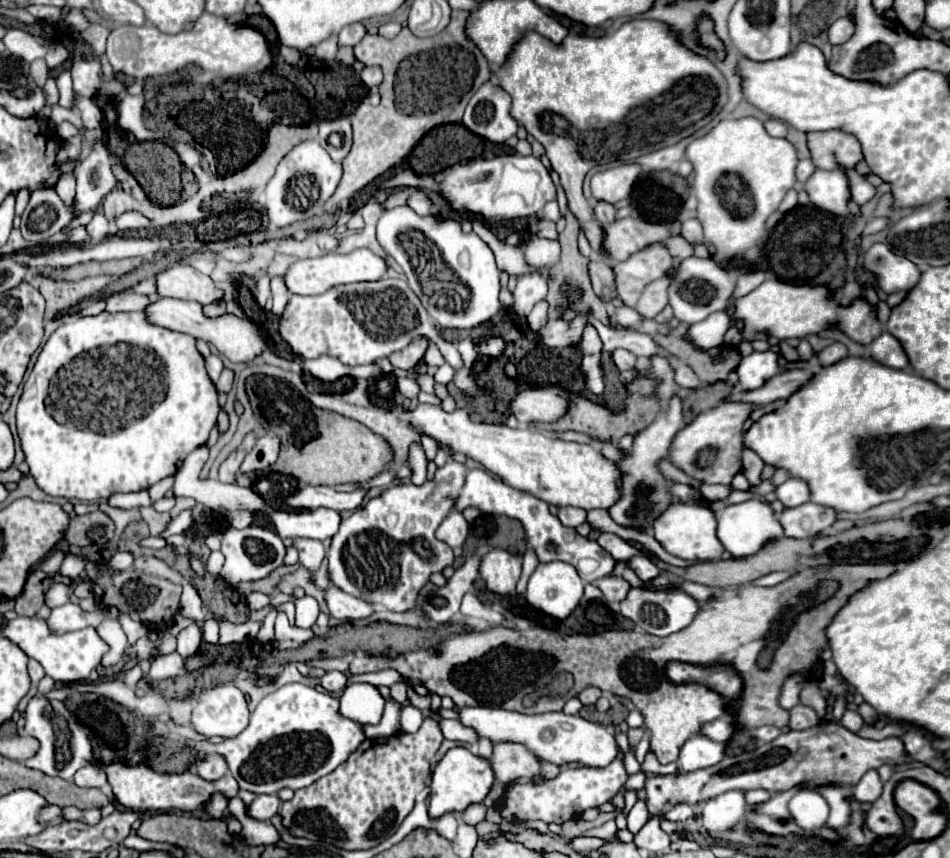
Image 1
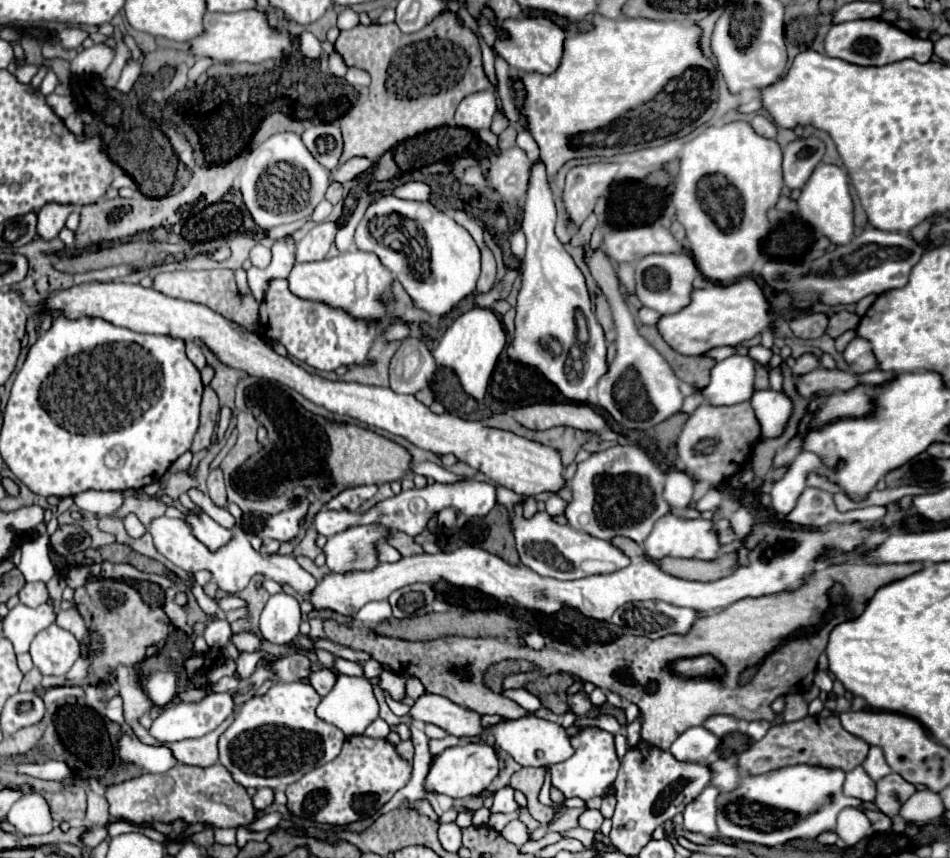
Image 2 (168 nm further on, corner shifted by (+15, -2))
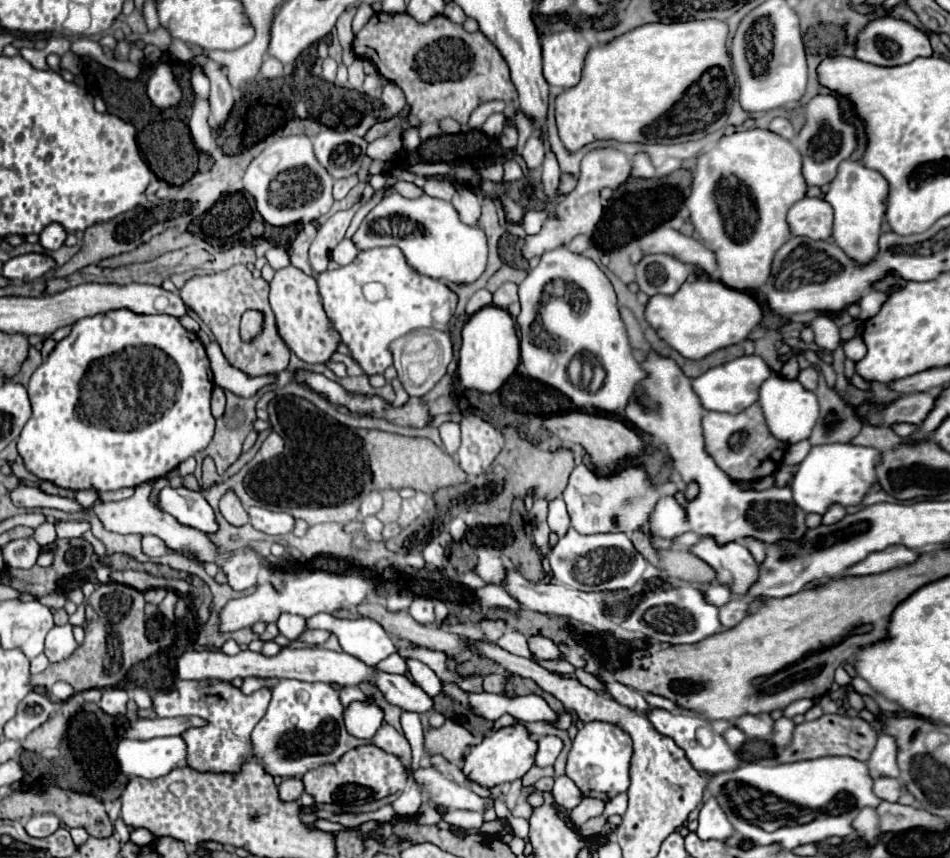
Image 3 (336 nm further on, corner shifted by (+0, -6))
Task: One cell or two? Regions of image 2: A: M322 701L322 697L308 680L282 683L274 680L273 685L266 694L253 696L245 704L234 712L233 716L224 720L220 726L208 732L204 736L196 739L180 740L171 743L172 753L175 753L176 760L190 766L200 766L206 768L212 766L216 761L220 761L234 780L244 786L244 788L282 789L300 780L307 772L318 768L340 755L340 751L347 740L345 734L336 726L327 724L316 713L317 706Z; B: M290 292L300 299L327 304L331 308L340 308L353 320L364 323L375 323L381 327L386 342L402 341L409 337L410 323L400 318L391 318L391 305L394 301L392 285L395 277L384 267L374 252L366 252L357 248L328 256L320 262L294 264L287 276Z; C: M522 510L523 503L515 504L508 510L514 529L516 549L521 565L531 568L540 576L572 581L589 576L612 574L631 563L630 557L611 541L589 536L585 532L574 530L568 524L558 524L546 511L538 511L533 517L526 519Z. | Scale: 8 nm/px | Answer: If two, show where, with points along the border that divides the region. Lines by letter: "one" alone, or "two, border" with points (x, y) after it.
A: two, border (233, 716), (228, 727), (217, 740), (219, 760)
B: one
C: one

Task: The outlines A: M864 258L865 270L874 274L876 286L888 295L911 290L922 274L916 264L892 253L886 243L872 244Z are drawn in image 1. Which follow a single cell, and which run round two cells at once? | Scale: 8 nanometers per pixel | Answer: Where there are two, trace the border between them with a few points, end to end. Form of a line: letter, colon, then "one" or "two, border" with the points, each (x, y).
A: one

